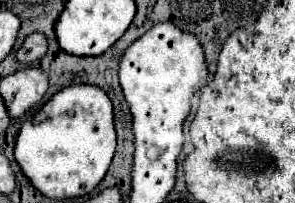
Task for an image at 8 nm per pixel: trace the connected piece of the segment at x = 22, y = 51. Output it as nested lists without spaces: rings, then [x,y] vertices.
[[[36,32],[36,34],[30,34],[22,42],[22,46],[16,52],[16,60],[22,64],[32,64],[32,62],[40,60],[46,54],[46,50],[48,50],[48,42],[46,42],[44,34]]]

